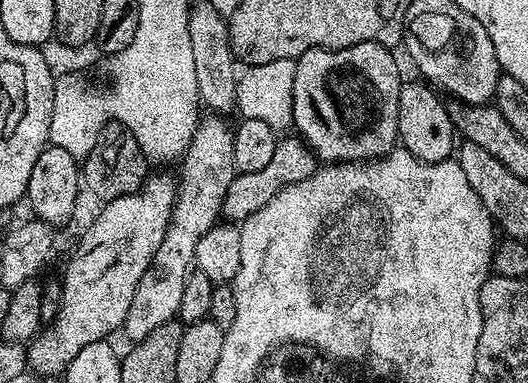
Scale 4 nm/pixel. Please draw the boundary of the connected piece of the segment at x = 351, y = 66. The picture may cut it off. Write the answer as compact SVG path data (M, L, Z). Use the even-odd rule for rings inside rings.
M362 42L358 46L349 48L311 48L306 50L296 61L296 73L294 74L293 86L293 120L295 131L301 140L308 145L308 149L316 155L317 161L330 164L354 164L366 160L378 160L387 156L393 148L397 147L400 131L398 130L398 98L400 97L400 68L396 65L393 53L389 49L374 42Z

